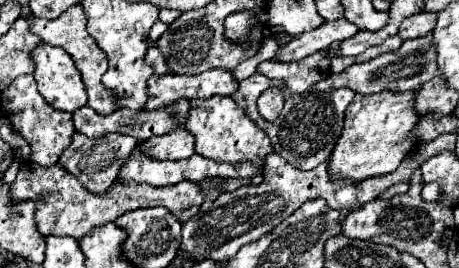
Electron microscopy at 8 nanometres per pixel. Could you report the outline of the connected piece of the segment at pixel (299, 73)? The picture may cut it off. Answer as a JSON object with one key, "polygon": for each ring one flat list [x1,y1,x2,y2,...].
{"polygon":[[314,53,296,63,278,63,278,61,262,61,256,69,268,79,276,79,284,83,292,93,304,93,316,81,324,79,330,73,330,61,322,53]]}

